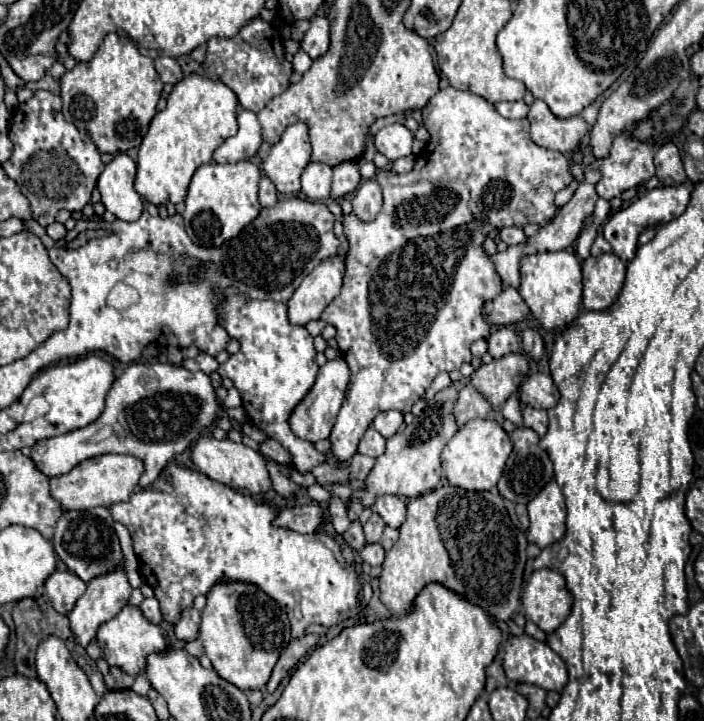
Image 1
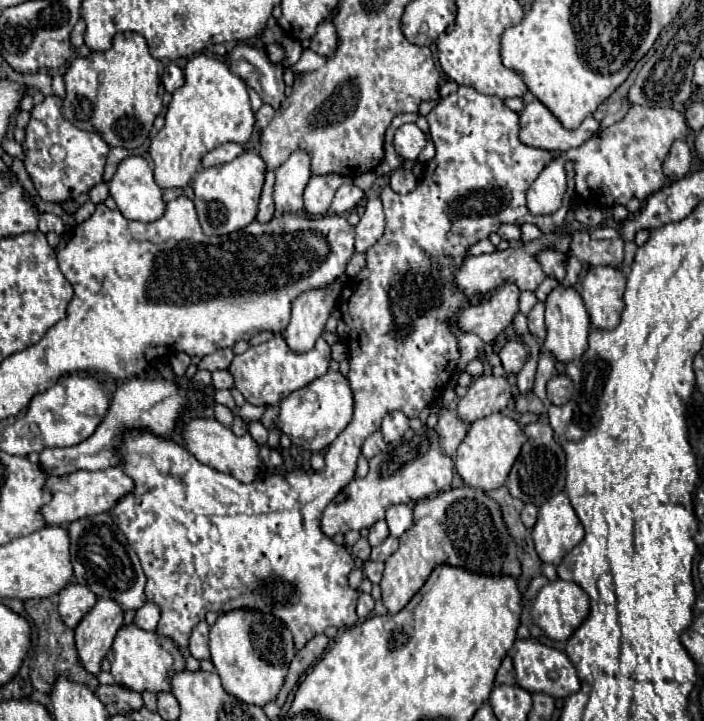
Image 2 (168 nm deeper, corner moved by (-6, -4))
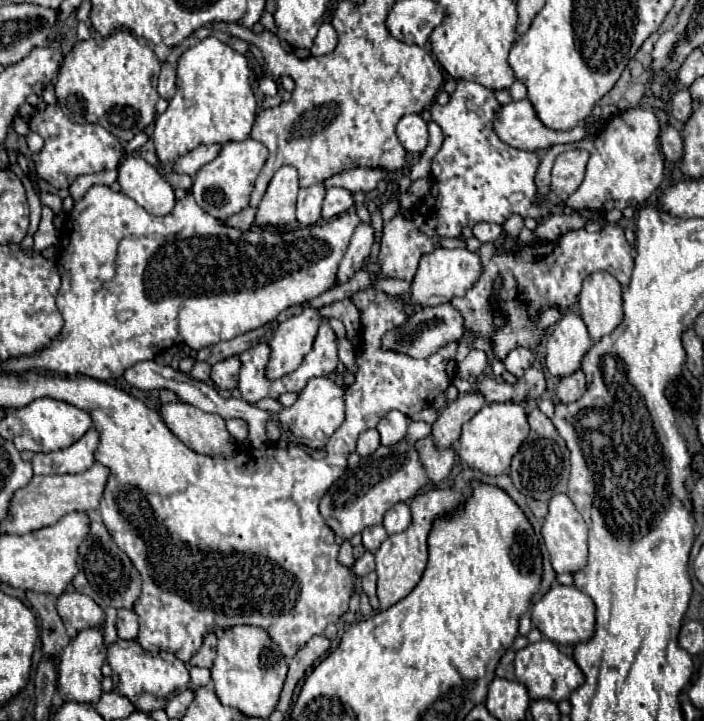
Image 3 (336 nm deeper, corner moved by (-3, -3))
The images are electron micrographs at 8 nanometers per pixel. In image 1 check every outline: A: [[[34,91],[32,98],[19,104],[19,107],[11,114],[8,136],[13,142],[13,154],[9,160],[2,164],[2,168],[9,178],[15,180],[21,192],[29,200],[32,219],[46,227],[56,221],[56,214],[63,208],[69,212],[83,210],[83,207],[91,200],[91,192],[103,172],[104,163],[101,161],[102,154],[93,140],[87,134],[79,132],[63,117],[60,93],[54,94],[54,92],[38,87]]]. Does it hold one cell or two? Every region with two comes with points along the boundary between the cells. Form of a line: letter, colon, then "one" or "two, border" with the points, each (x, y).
A: one

